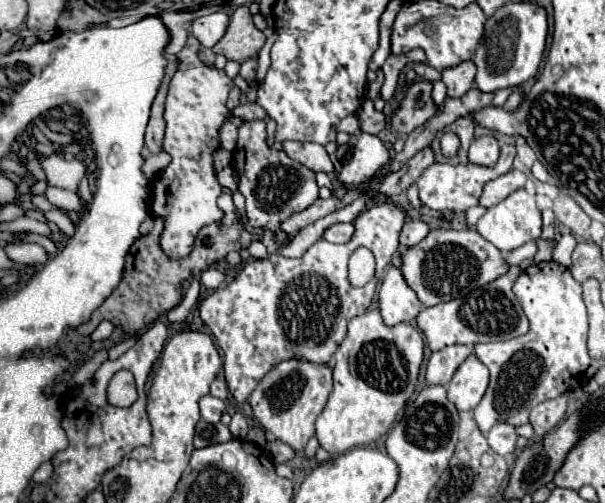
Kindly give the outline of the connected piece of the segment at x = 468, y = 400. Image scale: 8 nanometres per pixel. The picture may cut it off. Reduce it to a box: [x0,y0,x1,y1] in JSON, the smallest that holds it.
[447,355,489,411]

